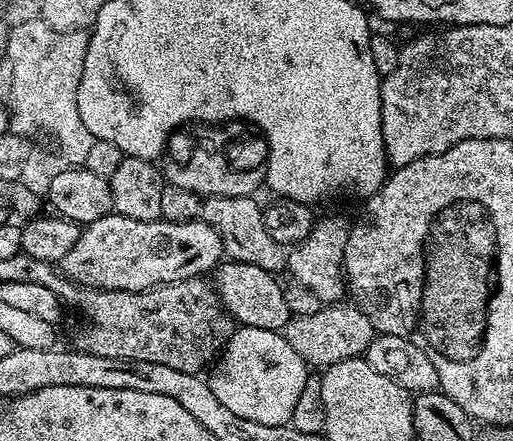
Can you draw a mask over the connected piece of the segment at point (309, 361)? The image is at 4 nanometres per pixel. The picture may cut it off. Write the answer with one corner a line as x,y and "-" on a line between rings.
337,302
331,306
321,306
316,313
289,315
282,334
305,364
313,369
323,370
343,360
363,357
372,341
374,329
370,318
366,318
366,314
362,314
355,303

